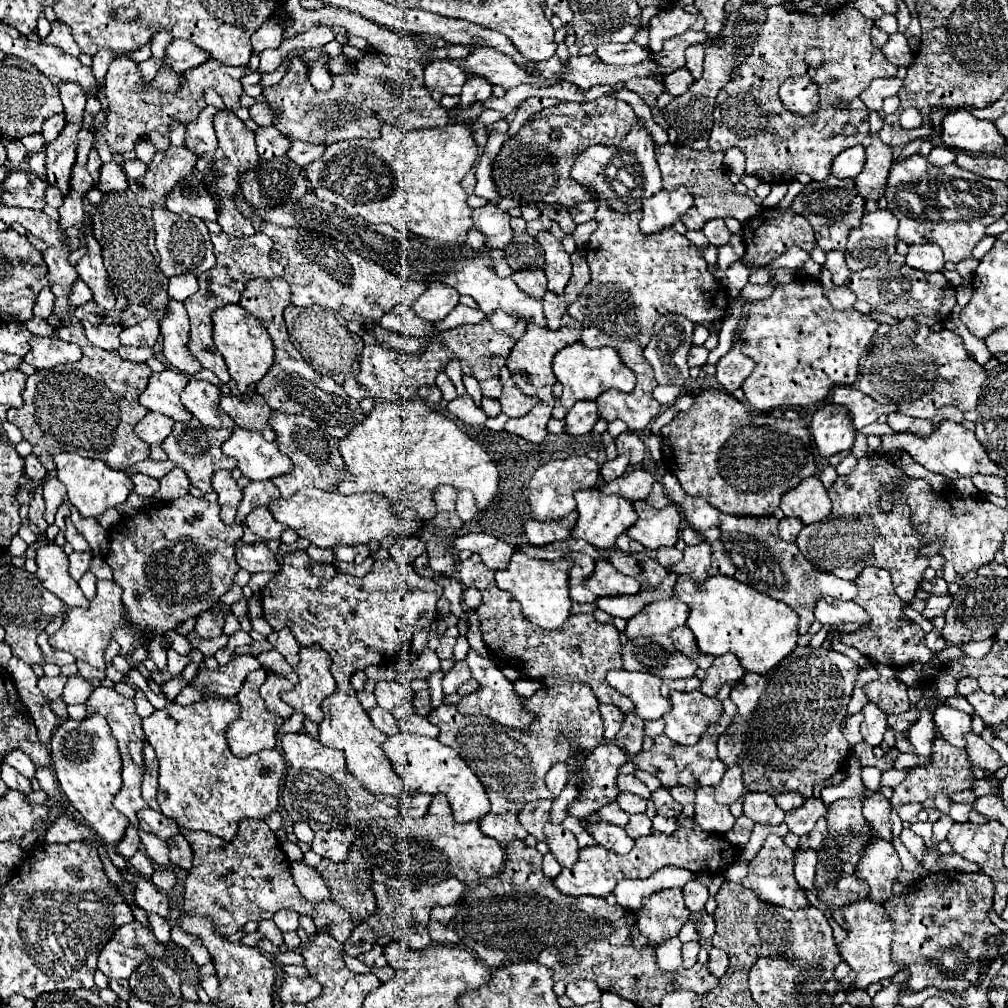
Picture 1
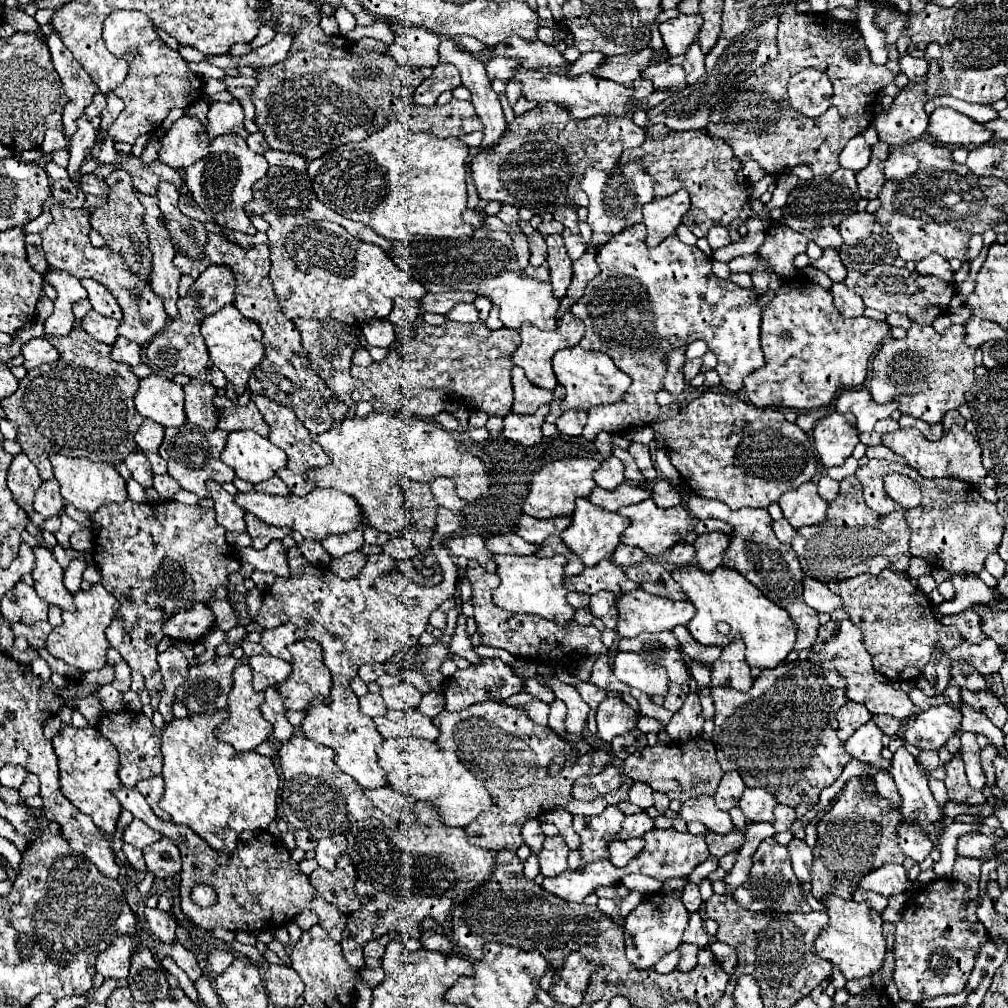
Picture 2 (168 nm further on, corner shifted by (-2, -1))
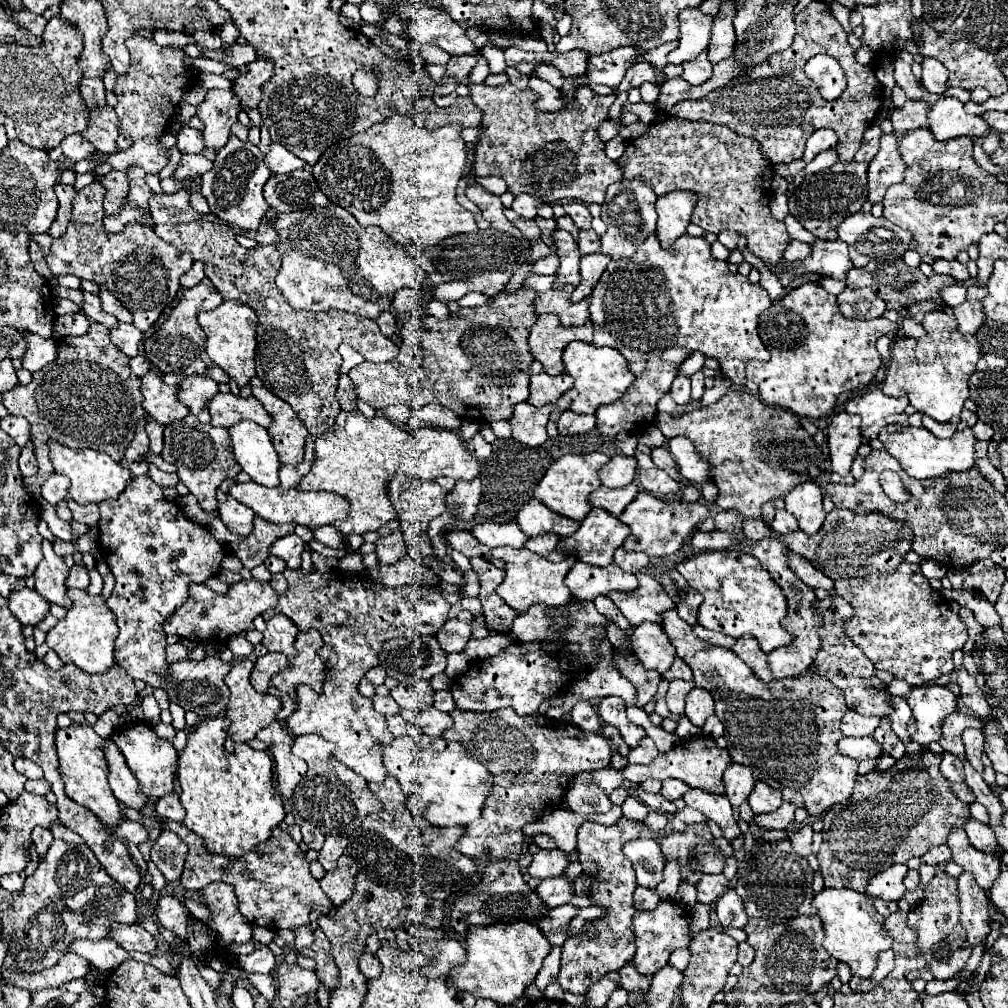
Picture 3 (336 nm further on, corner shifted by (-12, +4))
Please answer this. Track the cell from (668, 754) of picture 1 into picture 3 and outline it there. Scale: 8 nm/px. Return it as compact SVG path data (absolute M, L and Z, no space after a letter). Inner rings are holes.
M696 736L696 738L686 738L682 740L682 744L678 744L676 748L672 748L666 754L658 754L652 764L632 764L628 762L626 768L622 770L622 778L630 780L634 784L640 784L648 778L656 778L656 780L666 780L666 778L678 778L682 782L686 782L690 788L700 788L704 792L712 792L712 794L724 794L724 784L722 784L722 774L730 764L730 754L720 748L716 744L714 738L710 736Z

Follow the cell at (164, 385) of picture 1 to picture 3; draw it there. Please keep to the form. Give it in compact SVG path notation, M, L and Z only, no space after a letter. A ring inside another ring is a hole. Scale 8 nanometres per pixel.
M154 372L142 376L142 394L144 394L144 410L160 424L170 424L188 416L188 408L180 404L176 392L178 386L168 386Z

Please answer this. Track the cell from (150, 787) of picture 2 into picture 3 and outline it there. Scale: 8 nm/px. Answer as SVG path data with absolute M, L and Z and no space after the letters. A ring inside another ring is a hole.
M170 792L168 796L158 798L156 812L158 812L158 816L170 818L174 822L184 822L184 816L186 816L184 808L180 806L180 800L178 800L178 794L176 792Z

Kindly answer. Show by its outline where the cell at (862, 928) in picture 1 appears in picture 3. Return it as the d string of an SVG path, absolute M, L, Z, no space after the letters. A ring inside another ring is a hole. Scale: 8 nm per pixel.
M824 888L820 894L814 896L816 914L822 918L826 938L824 948L840 962L846 962L854 976L870 976L876 970L878 954L892 948L892 934L884 928L882 916L876 914L872 906L872 898L854 890L838 890L838 888Z

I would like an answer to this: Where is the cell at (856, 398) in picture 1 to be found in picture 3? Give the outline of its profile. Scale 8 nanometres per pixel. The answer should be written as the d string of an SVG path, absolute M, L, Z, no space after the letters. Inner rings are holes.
M876 388L872 392L866 392L862 396L852 398L846 404L846 412L858 414L862 418L862 428L868 428L878 420L884 420L892 414L904 412L906 406L908 406L906 398L888 398L886 394L882 394L882 390Z

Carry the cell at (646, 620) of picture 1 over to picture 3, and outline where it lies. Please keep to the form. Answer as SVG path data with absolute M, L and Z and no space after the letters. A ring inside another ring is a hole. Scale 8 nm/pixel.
M640 572L638 582L640 588L634 592L608 592L606 596L612 598L632 626L642 622L662 624L662 614L676 608L676 604L652 576Z

